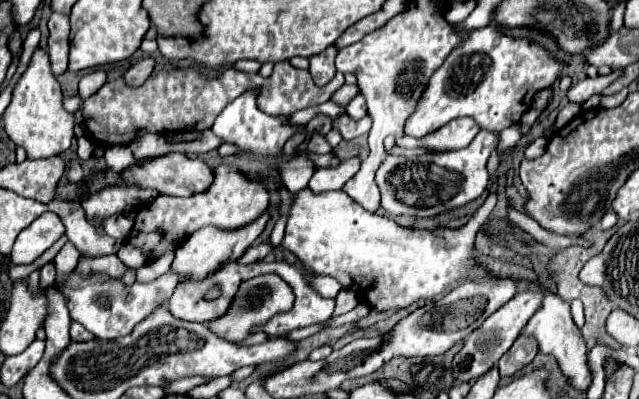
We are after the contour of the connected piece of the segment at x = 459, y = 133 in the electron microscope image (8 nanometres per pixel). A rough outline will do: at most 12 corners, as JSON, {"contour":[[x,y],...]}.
{"contour":[[461,117],[423,139],[396,138],[407,149],[467,147],[481,127]]}

